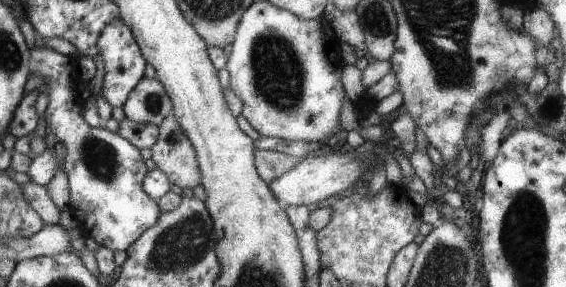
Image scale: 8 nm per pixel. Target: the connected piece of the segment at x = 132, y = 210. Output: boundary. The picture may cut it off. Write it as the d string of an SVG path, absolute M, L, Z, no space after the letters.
M43 45L43 47L34 46L30 49L30 69L31 72L29 73L30 79L33 75L41 77L43 80L46 79L46 83L42 83L41 85L48 85L49 86L49 92L47 93L49 103L47 104L47 118L45 121L47 122L47 127L51 129L51 132L54 134L55 137L55 144L56 143L62 143L64 147L66 148L67 155L65 155L65 163L63 163L66 172L66 178L68 181L68 189L70 193L69 199L66 201L65 208L70 211L71 216L73 217L73 220L78 223L78 228L80 229L81 235L85 239L92 238L95 239L95 242L98 245L101 245L102 247L107 247L107 249L111 249L111 251L115 252L127 252L127 249L129 249L129 245L137 239L137 237L141 236L141 233L143 231L146 231L149 229L149 227L152 227L157 223L157 219L159 219L159 215L161 215L161 211L157 205L157 202L145 191L143 191L143 181L145 179L145 176L147 175L147 167L146 167L146 161L141 156L141 151L137 149L137 147L134 147L129 141L126 141L121 135L118 135L118 133L112 133L111 131L107 131L104 127L91 127L85 122L84 119L84 101L80 99L80 92L79 92L79 85L82 81L82 76L79 72L79 69L81 67L81 60L78 56L67 56L67 55L61 55L61 53L58 53L51 47L47 47L46 45Z

